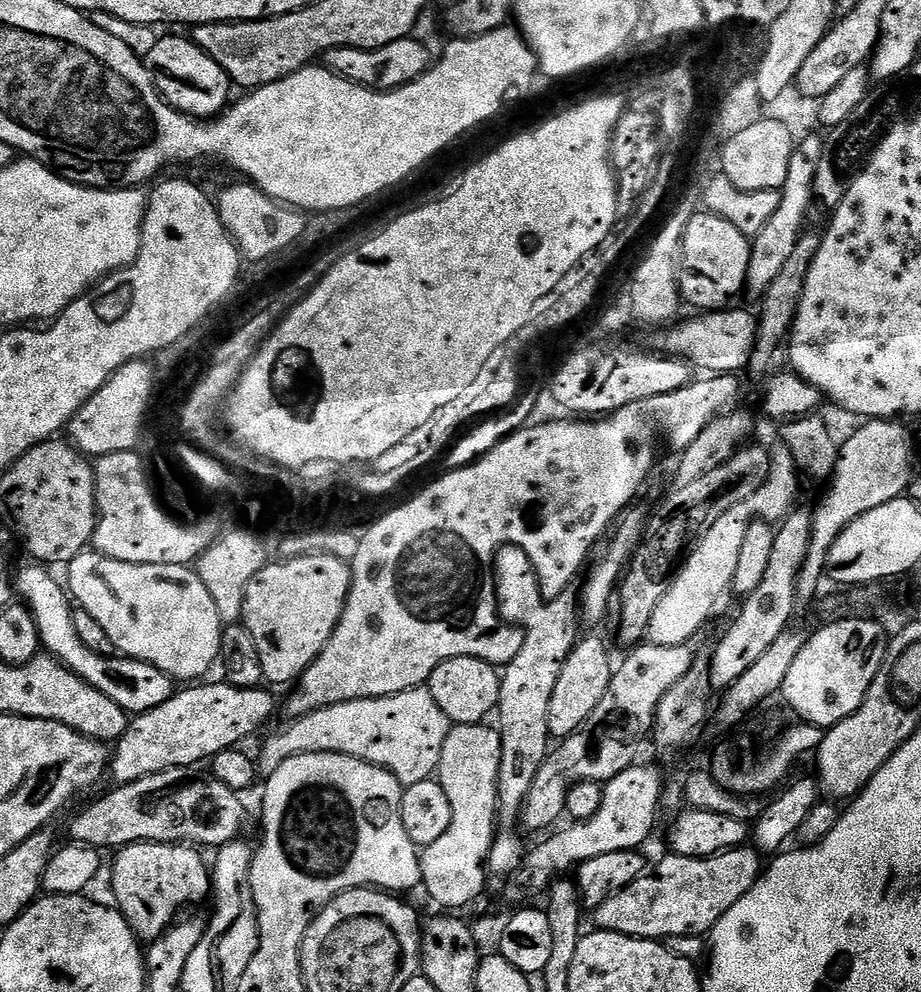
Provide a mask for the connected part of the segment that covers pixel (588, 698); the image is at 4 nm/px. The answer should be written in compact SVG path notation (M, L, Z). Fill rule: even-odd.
M596 634L588 635L577 643L570 658L566 658L566 666L562 666L558 686L554 686L554 698L550 698L549 737L567 738L573 736L575 732L579 732L586 722L586 718L590 718L590 714L594 714L594 706L598 706L598 702L602 702L602 694L606 694L612 681L614 660L612 664L611 658L608 657L607 646L596 637Z

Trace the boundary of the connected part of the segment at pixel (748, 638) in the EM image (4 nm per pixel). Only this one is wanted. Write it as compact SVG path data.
M794 512L784 520L784 525L775 529L774 548L770 553L770 562L766 566L766 578L758 584L758 590L754 590L744 601L744 609L736 618L736 622L729 628L716 648L716 654L712 658L712 668L710 667L710 684L713 689L727 690L732 684L738 682L738 678L745 674L750 668L766 653L770 644L774 642L785 629L793 622L792 615L798 611L796 603L796 587L798 586L798 574L806 562L806 554L810 554L810 538L812 537L812 512Z

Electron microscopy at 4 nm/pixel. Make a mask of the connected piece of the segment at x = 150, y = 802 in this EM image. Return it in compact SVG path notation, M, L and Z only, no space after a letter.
M186 768L150 774L133 784L113 787L113 792L84 809L72 820L75 843L89 848L119 850L131 844L205 844L215 850L241 839L248 812L239 795L211 774L195 776Z

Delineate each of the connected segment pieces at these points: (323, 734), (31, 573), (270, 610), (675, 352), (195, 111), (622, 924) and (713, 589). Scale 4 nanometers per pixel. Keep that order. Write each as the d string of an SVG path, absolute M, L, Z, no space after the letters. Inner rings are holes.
M427 687L411 688L402 694L373 700L355 700L342 702L338 706L326 706L322 710L297 717L291 723L289 728L282 729L265 742L264 749L261 750L260 756L258 755L258 768L261 773L270 774L278 770L278 766L282 766L284 760L294 758L298 754L337 752L385 768L387 772L394 774L394 778L398 778L401 786L430 780L437 775L442 758L442 746L446 746L446 734L450 727L448 716L442 714L442 706L434 702L434 694L430 694Z
M32 566L36 568L24 568L14 580L14 588L19 599L27 604L32 612L38 630L43 651L49 656L56 657L61 664L78 674L90 686L102 690L106 698L118 702L124 711L129 714L149 712L174 695L174 681L162 670L158 670L153 664L147 664L141 660L131 658L116 658L111 660L100 652L84 645L80 632L76 629L76 620L72 617L73 601L66 591L65 585L60 584L51 576L49 569L44 566Z
M311 554L281 559L281 564L269 562L264 569L254 574L246 587L242 623L250 634L262 662L262 674L265 681L272 684L288 684L299 681L300 676L322 654L330 642L342 610L348 601L352 585L352 569L349 561L339 560L329 554Z
M744 308L712 310L707 314L696 314L693 320L681 319L667 329L663 351L672 358L683 358L689 364L700 368L716 370L720 363L728 364L727 371L739 373L739 368L749 367L752 351L756 348L757 317ZM681 323L681 324L680 324ZM700 367L700 368L699 368Z
M161 35L154 45L154 50L143 57L148 73L152 75L154 86L160 92L160 97L171 108L176 108L184 116L191 116L198 120L215 118L229 107L228 95L234 92L231 78L193 42L187 35Z
M741 846L726 852L721 852L719 856L705 856L703 858L699 856L677 856L675 854L668 854L668 857L660 864L660 876L651 876L651 874L642 875L626 890L614 894L606 902L602 902L602 906L595 909L594 912L594 916L596 916L595 927L605 932L620 932L624 936L637 936L639 940L659 940L661 942L667 942L674 936L703 937L705 934L711 933L712 927L728 913L730 906L737 904L738 901L756 885L757 880L759 880L762 875L762 863L760 864L760 860L762 860L761 853L757 852L755 847L752 846Z
M739 504L730 514L722 514L714 522L714 530L700 540L695 552L688 557L684 567L676 573L676 580L670 586L666 598L658 602L654 618L650 620L648 640L658 646L678 646L689 643L692 635L707 622L716 608L716 603L732 586L734 570L738 567L738 554L742 549L742 540L746 536L748 523L753 519L748 504Z

